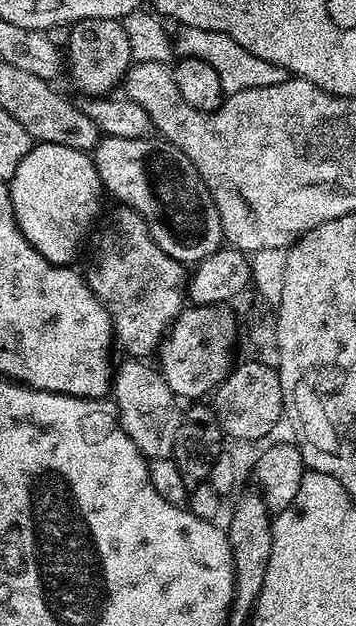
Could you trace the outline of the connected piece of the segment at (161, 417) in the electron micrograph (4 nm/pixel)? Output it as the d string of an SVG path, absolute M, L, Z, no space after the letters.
M124 358L124 363L113 371L114 410L125 433L148 459L170 459L175 453L177 429L181 422L181 403L171 392L158 366L142 359Z

